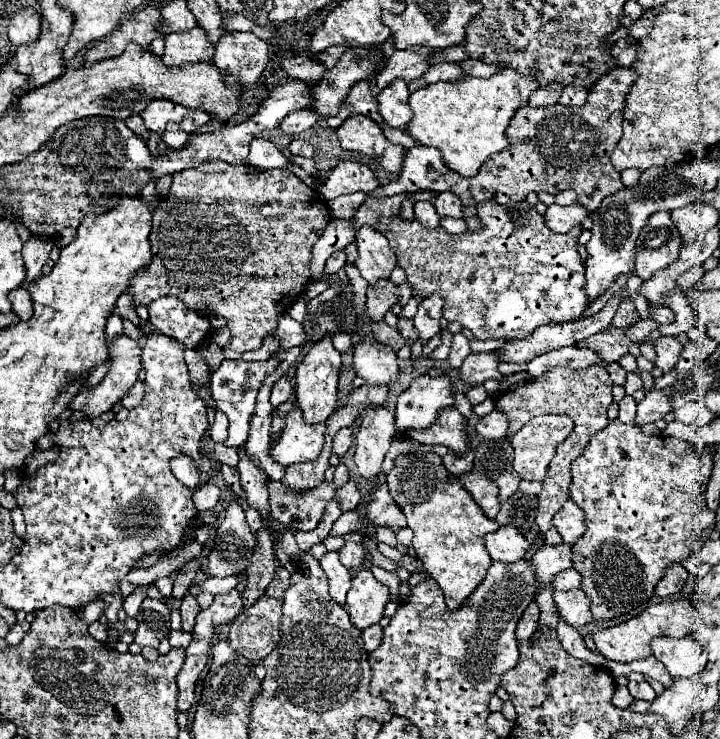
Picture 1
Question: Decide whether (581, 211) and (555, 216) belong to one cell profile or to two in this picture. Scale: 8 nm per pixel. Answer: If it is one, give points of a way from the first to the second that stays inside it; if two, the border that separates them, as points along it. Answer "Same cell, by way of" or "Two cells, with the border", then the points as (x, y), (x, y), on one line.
Same cell, by way of (568, 211)

